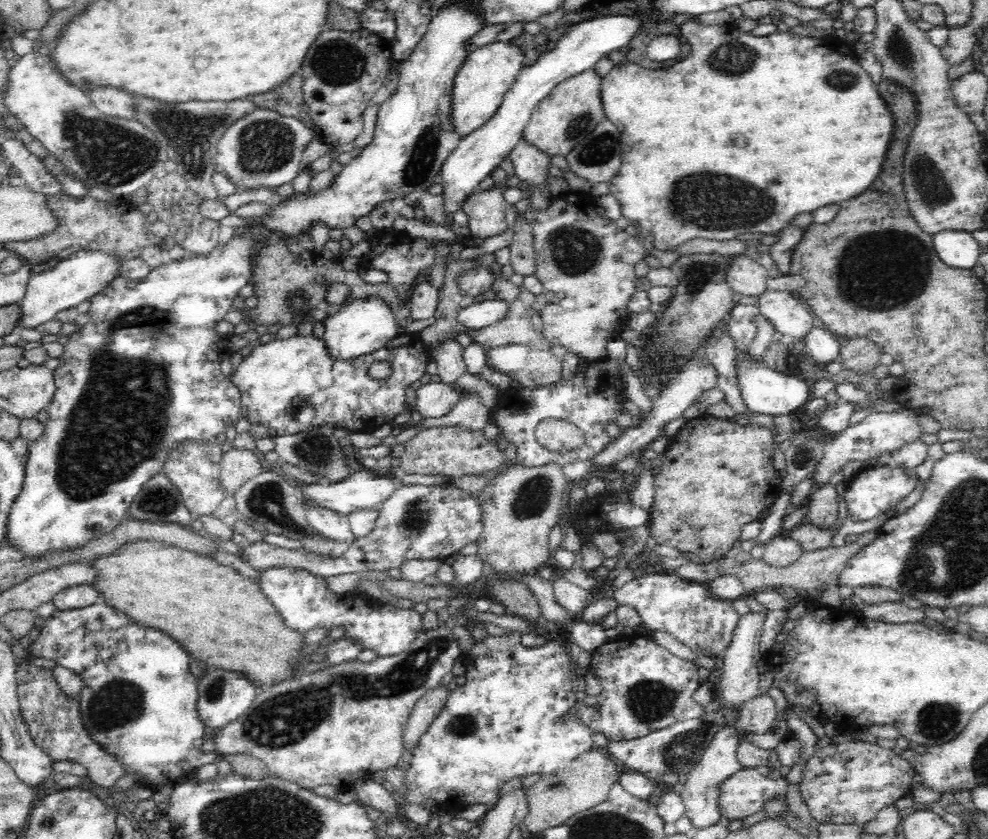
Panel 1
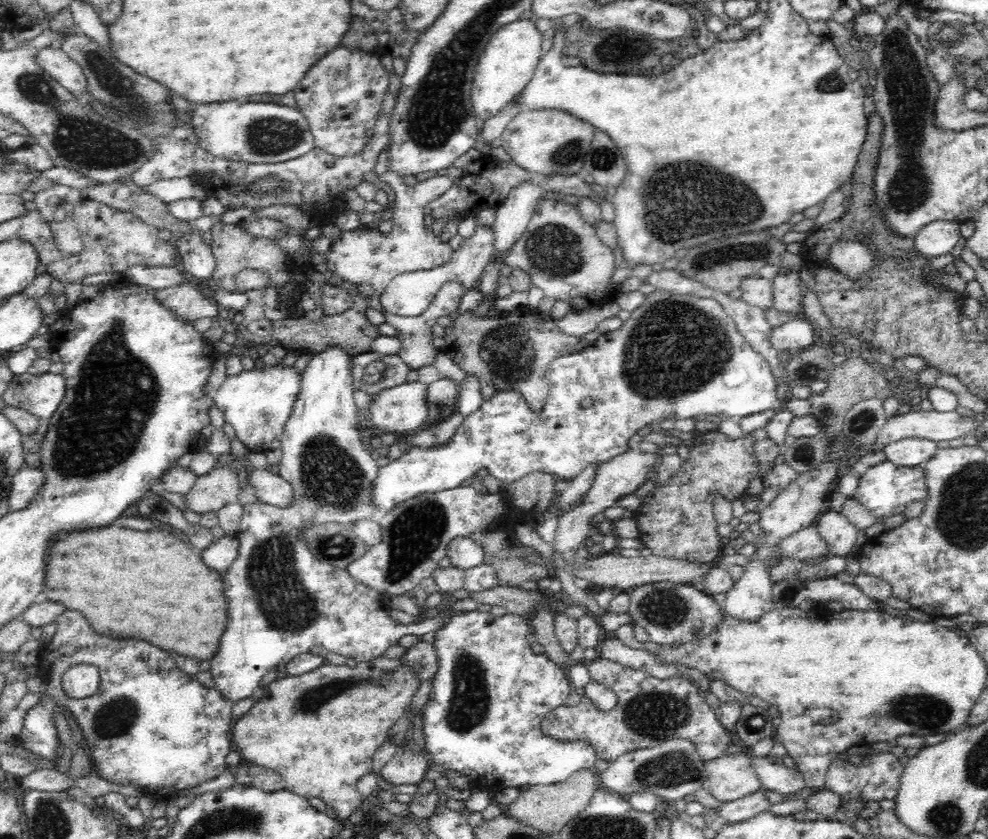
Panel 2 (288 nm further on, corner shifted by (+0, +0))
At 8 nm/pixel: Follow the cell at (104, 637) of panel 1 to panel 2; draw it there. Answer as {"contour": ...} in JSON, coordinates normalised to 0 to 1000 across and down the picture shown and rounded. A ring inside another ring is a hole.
{"contour":[[[67,727],[57,737],[57,753],[51,760],[49,768],[43,770],[40,789],[51,789],[51,815],[47,830],[36,839],[26,858],[22,875],[16,887],[24,889],[26,894],[34,899],[43,899],[47,906],[57,903],[57,889],[59,889],[59,872],[53,865],[53,846],[61,849],[57,841],[65,841],[71,846],[79,861],[79,865],[85,872],[87,884],[91,887],[95,911],[99,915],[99,925],[113,930],[115,934],[126,937],[138,937],[148,944],[148,949],[154,949],[158,954],[172,954],[174,946],[186,944],[190,939],[209,934],[213,930],[219,930],[231,911],[227,911],[233,894],[237,894],[235,887],[235,839],[227,837],[223,827],[217,820],[204,818],[198,806],[190,806],[178,794],[178,782],[174,777],[168,777],[164,772],[154,770],[146,763],[123,763],[109,756],[99,753],[89,737],[79,727]],[[73,794],[95,794],[101,801],[101,820],[97,827],[89,832],[73,832],[65,822],[65,803]]]}

